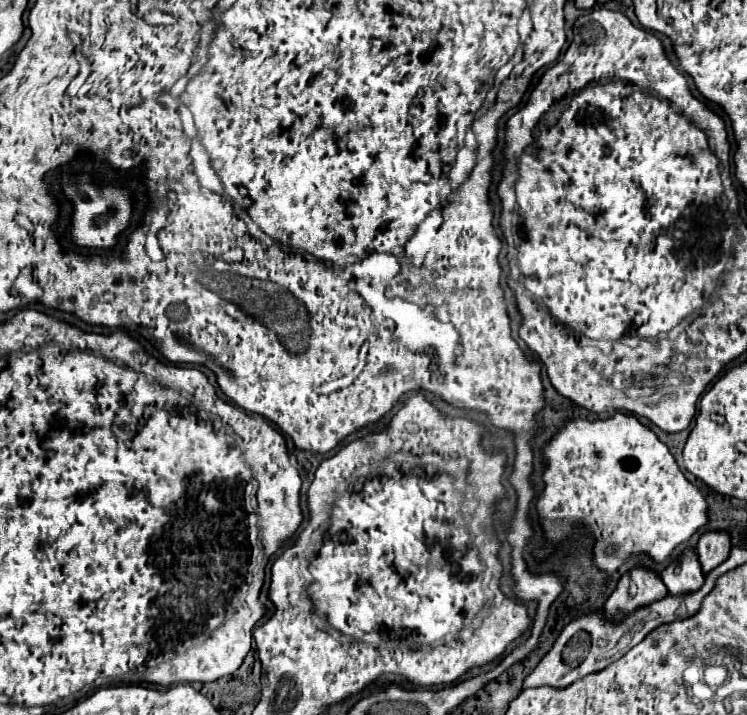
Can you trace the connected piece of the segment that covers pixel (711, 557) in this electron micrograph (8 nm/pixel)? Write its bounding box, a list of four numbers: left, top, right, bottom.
[697,532,731,574]

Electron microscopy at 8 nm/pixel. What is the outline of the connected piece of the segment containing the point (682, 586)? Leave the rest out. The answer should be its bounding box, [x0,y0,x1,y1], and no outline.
[661,550,703,596]

